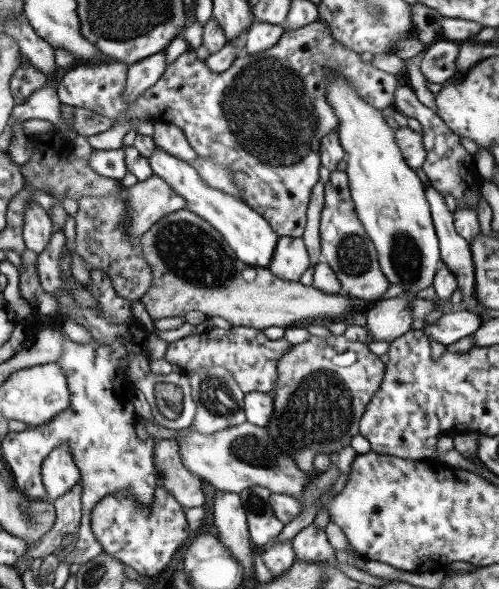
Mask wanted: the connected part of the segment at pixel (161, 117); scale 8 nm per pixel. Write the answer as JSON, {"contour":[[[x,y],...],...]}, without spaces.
{"contour":[[[317,20],[297,28],[283,30],[275,46],[255,55],[235,58],[231,66],[220,74],[212,74],[203,61],[197,61],[194,49],[187,48],[170,66],[164,68],[160,78],[141,92],[133,105],[124,104],[124,85],[127,65],[120,61],[113,64],[77,64],[67,72],[60,72],[56,84],[56,96],[60,103],[69,107],[85,108],[112,123],[118,114],[131,121],[146,118],[149,123],[173,124],[183,133],[191,148],[201,157],[212,158],[216,163],[227,165],[232,171],[233,186],[237,186],[243,202],[257,211],[269,223],[278,237],[300,237],[306,223],[306,208],[313,186],[318,182],[321,137],[337,130],[337,120],[324,100],[326,76],[336,74],[353,86],[359,97],[376,110],[393,106],[393,92],[397,80],[391,74],[380,72],[370,64],[361,62],[359,55],[346,50],[333,40],[326,24]]]}

